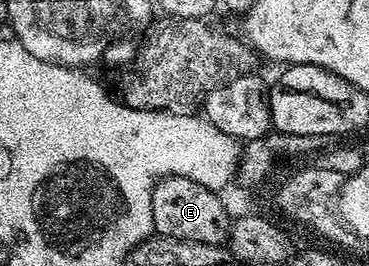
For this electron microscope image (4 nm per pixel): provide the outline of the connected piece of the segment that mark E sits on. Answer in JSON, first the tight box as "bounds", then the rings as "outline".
{"bounds":[152,175,230,244],"outline":[[[180,175],[165,177],[152,189],[152,225],[157,236],[181,239],[183,243],[223,244],[230,230],[230,218],[221,196]]]}

